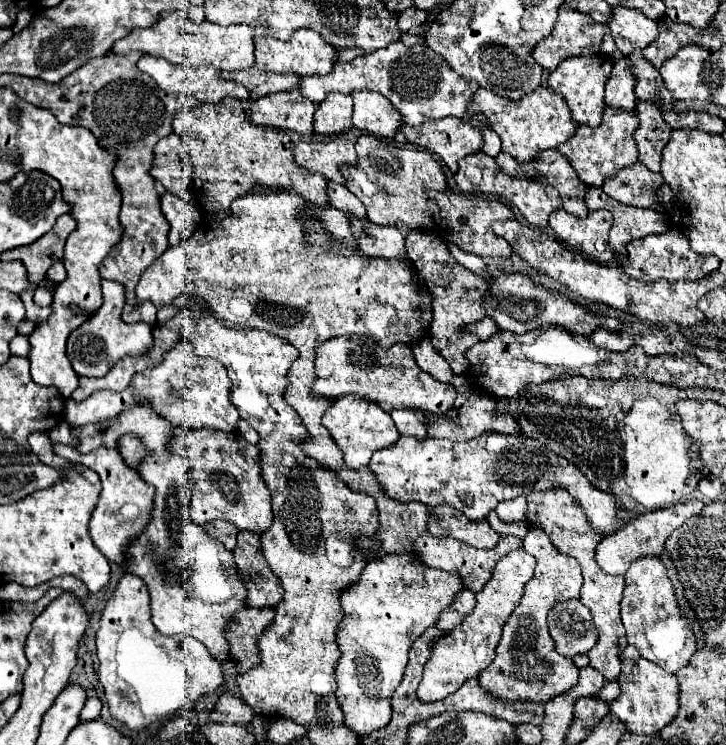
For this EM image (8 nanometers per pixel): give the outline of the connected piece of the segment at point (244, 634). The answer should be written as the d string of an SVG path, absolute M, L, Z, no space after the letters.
M274 607L242 609L236 613L236 623L228 625L230 653L238 657L238 673L258 665L258 635L274 621Z

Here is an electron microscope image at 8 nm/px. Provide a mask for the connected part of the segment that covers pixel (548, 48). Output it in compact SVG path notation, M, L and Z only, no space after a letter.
M562 5L560 11L558 11L558 21L552 29L552 33L542 39L534 51L532 51L532 57L546 69L546 71L554 71L564 59L568 57L574 57L574 55L598 55L600 53L600 43L602 43L602 37L606 33L606 27L604 25L598 25L594 23L588 15L582 15L580 11L572 9L570 5Z

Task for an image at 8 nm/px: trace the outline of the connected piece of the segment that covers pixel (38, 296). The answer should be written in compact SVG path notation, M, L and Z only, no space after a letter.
M40 285L40 287L34 291L34 303L40 305L40 307L50 305L50 303L52 303L52 291L50 291L48 287L42 287L42 285Z

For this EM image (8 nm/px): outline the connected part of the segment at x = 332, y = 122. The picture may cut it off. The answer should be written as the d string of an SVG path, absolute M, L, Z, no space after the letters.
M330 93L316 109L314 133L334 135L352 127L352 97L342 93Z

